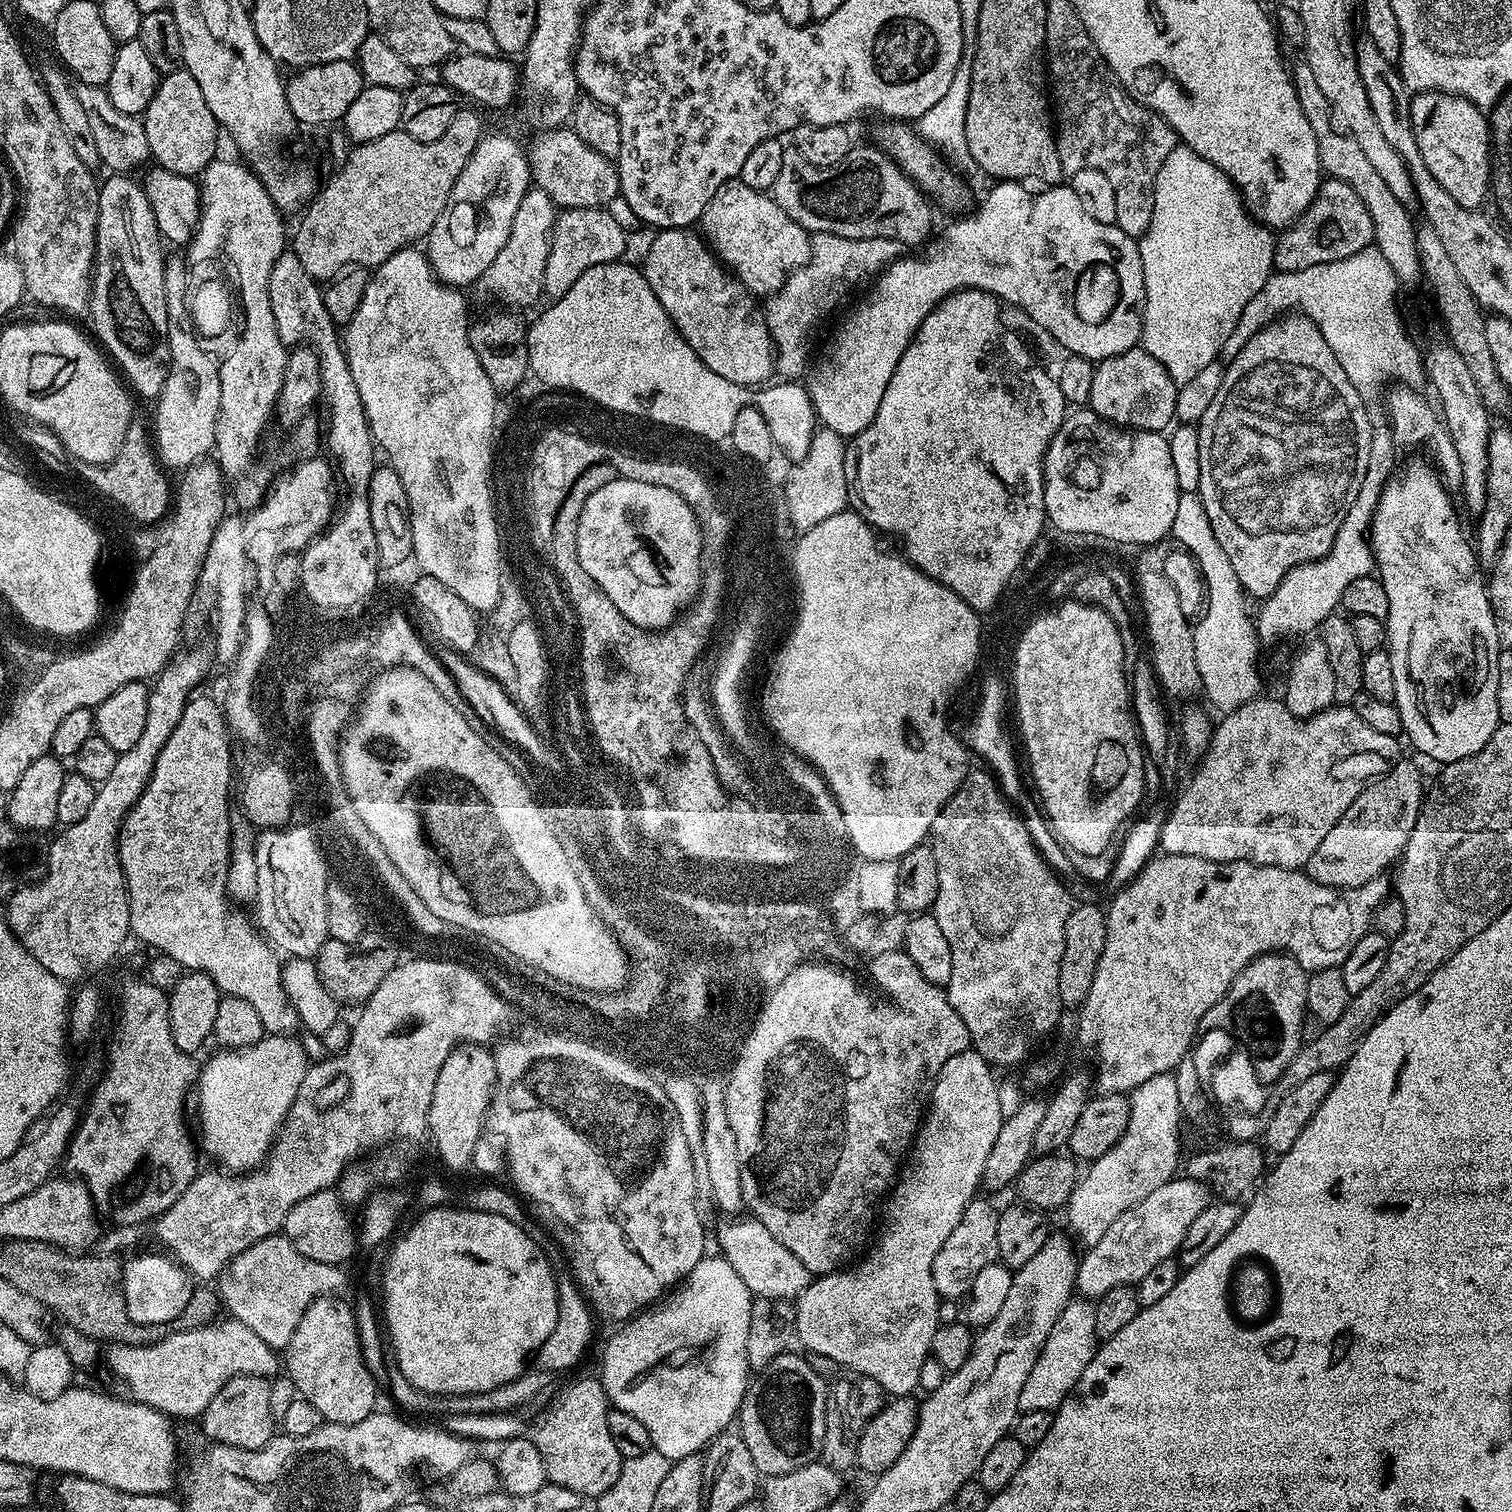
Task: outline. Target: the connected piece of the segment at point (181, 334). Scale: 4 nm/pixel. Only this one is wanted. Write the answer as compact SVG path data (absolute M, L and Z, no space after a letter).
M169 255L164 261L164 297L166 298L166 314L168 315L168 349L170 360L168 361L168 377L162 386L159 396L155 397L156 414L152 426L154 429L154 444L157 449L157 457L161 465L167 469L177 468L183 470L195 464L200 459L207 457L216 443L216 428L218 418L218 406L222 398L222 386L220 385L220 365L196 339L192 330L192 318L190 315L190 268L180 256Z

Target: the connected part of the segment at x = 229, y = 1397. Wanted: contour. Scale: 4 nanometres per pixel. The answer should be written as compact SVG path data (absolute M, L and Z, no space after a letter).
M240 1376L226 1382L206 1406L202 1422L209 1441L242 1450L259 1450L266 1446L278 1428L278 1422L270 1414L269 1381L262 1377Z

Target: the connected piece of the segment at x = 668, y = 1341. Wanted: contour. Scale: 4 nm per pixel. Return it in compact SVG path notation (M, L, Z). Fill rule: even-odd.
M705 1255L678 1287L669 1291L651 1310L641 1311L635 1318L621 1323L624 1325L609 1338L604 1348L604 1361L598 1373L609 1405L634 1414L634 1418L650 1430L653 1449L671 1462L703 1453L731 1425L728 1423L737 1419L750 1383L746 1337L750 1331L754 1297L746 1282L738 1278L738 1270L734 1270L723 1255L715 1255Z

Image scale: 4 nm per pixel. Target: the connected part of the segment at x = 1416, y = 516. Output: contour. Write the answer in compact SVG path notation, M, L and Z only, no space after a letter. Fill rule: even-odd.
M1431 463L1429 464L1408 464L1404 468L1404 473L1402 468L1399 475L1389 479L1385 484L1378 498L1378 506L1372 511L1370 543L1374 568L1378 573L1378 579L1382 582L1382 590L1386 590L1386 603L1389 607L1386 621L1388 629L1386 650L1390 654L1390 667L1394 670L1394 694L1396 695L1394 703L1402 718L1403 735L1412 739L1413 746L1422 755L1429 756L1432 760L1440 760L1439 763L1445 765L1478 754L1478 750L1482 750L1482 746L1490 742L1494 730L1501 725L1498 714L1498 654L1502 650L1499 628L1501 625L1498 623L1496 613L1492 611L1491 602L1488 601L1486 576L1476 555L1473 541L1469 537L1468 540L1464 537L1464 532L1460 529L1460 520L1452 509L1451 498L1448 497L1449 489L1438 475L1437 469Z

